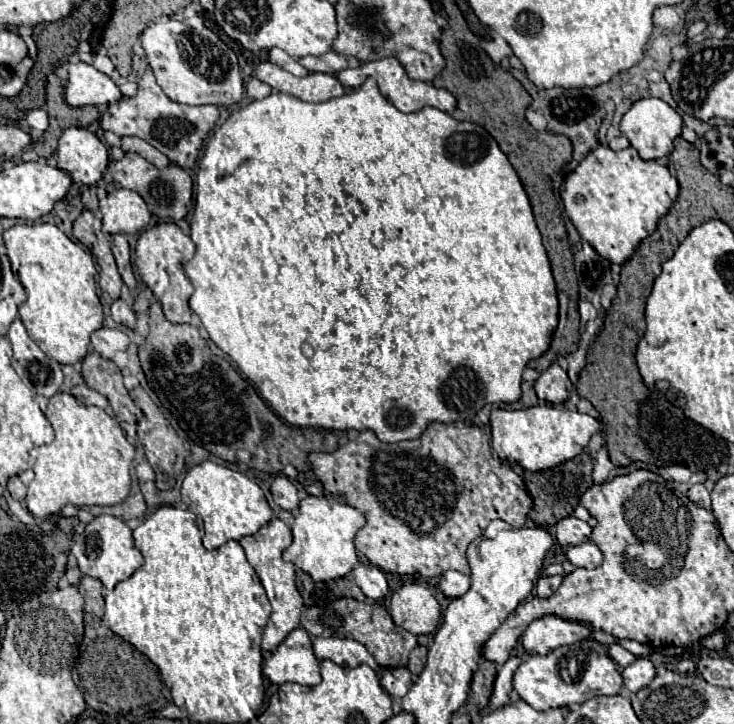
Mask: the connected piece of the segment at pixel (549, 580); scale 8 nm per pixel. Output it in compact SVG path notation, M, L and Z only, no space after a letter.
M544 575L544 577L540 577L538 583L536 583L538 597L550 597L560 587L560 583L562 583L562 575L554 575L554 577Z

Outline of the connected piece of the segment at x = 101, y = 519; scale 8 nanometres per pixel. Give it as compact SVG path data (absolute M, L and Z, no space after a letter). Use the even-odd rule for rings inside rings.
M98 515L98 517L94 517L86 525L84 535L76 537L76 541L72 545L72 553L78 559L80 571L84 575L88 575L88 577L100 579L108 591L114 589L116 583L128 579L144 563L142 553L134 547L132 529L120 517L114 517L114 515Z

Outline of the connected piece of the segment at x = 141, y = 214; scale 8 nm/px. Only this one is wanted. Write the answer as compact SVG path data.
M118 189L114 193L108 193L100 201L100 211L102 231L110 235L138 233L150 221L150 213L144 205L144 199L130 189Z

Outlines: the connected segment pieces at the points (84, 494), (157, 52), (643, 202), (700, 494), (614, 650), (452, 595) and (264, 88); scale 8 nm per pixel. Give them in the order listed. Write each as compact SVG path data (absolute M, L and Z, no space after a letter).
M56 393L48 401L46 409L46 419L52 423L56 437L50 445L34 447L30 450L30 457L36 451L36 463L34 463L34 473L36 477L28 485L28 495L26 495L26 507L36 519L46 519L50 515L56 515L64 505L118 505L122 503L128 493L130 493L130 465L134 459L134 447L126 441L124 431L120 429L118 421L110 417L104 409L92 407L92 405L82 405L74 399L70 393Z
M174 19L150 23L140 35L146 59L154 71L156 83L176 103L184 105L234 105L244 95L240 65L236 53L210 29L192 31Z
M596 147L590 151L584 161L568 175L564 187L562 187L562 201L566 207L566 213L574 227L578 229L580 237L588 241L596 253L612 263L626 263L642 239L652 235L656 231L658 221L668 213L670 205L678 197L678 181L670 175L668 167L660 165L658 161L644 161L638 157L634 147L612 151L610 147Z
M692 485L690 491L688 491L688 497L690 501L694 501L696 505L704 507L704 509L710 509L710 493L706 491L704 485Z
M616 645L610 647L610 657L612 657L618 665L622 665L622 667L626 667L626 665L632 663L632 655L630 655L628 651L624 651L622 647L616 647Z
M446 571L440 575L438 585L448 599L456 599L456 597L462 597L470 589L470 577L458 571Z
M252 77L252 79L246 83L246 93L248 93L250 99L264 99L264 97L268 97L268 95L272 93L272 87L266 85L266 83L262 83L260 79Z

